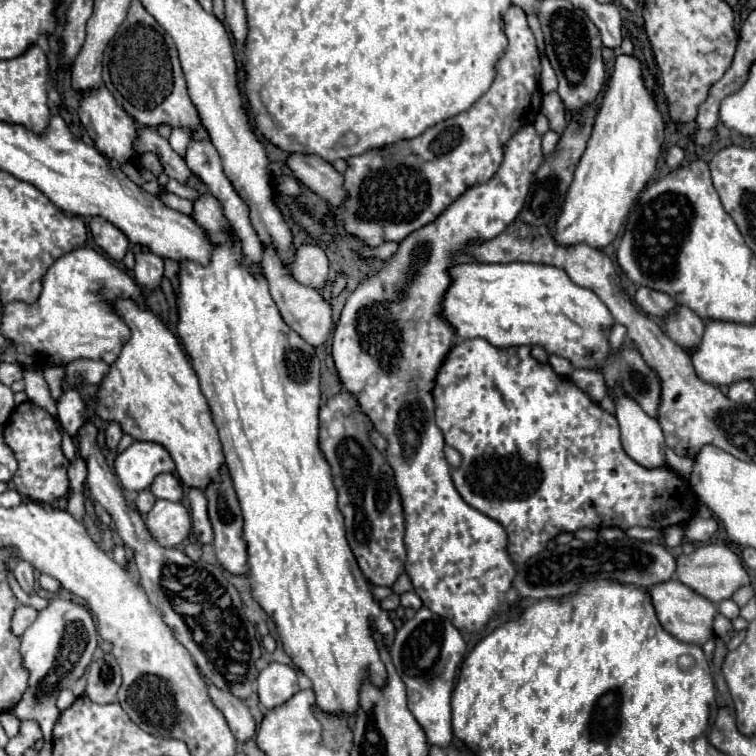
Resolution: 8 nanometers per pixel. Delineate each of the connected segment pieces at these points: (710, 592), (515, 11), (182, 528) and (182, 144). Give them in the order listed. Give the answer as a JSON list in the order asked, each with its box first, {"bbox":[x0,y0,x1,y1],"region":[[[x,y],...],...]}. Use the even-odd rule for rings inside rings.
[{"bbox":[676,543,752,603],"region":[[[718,543],[702,545],[692,555],[680,555],[676,579],[682,581],[684,585],[688,585],[690,589],[694,589],[696,593],[704,595],[706,599],[714,601],[714,603],[720,603],[722,599],[730,599],[736,589],[752,583],[752,579],[746,571],[744,563],[740,561],[740,557],[730,547],[718,545]]]},{"bbox":[334,5,542,247],"region":[[[512,5],[506,11],[504,33],[508,37],[508,47],[496,63],[498,77],[494,79],[492,87],[468,111],[426,129],[416,139],[400,141],[400,143],[382,147],[382,149],[370,149],[358,157],[348,159],[348,169],[344,173],[344,183],[342,183],[346,197],[344,197],[342,205],[334,209],[336,229],[360,239],[368,247],[378,247],[384,241],[400,243],[412,231],[434,221],[442,213],[442,209],[446,209],[446,205],[450,205],[450,201],[458,199],[470,185],[488,181],[498,171],[498,165],[502,163],[504,143],[522,125],[534,123],[534,119],[540,111],[540,103],[542,103],[540,57],[538,57],[534,35],[526,23],[526,13],[520,7]]]},{"bbox":[146,499,192,547],"region":[[[158,499],[152,507],[152,511],[146,515],[146,525],[150,533],[158,539],[160,545],[176,547],[180,545],[192,529],[190,513],[182,503],[172,503]]]},{"bbox":[170,127,190,157],"region":[[[176,127],[174,131],[172,131],[172,135],[170,135],[170,145],[172,145],[172,149],[180,155],[180,157],[184,157],[186,155],[186,145],[188,145],[188,141],[190,141],[190,133],[188,133],[188,129],[184,129],[184,127]]]}]

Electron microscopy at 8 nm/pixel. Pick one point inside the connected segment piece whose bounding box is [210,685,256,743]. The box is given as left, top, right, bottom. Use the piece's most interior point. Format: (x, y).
(242, 724)

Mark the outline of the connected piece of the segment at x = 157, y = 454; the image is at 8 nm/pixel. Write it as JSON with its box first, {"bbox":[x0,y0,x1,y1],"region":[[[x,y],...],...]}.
{"bbox":[114,441,174,491],"region":[[[134,441],[126,451],[116,455],[114,473],[124,491],[142,491],[150,487],[156,475],[174,473],[174,461],[162,445]]]}

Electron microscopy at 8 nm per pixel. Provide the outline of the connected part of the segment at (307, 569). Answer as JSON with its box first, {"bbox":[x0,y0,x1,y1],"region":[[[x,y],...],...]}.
{"bbox":[176,173,394,725],"region":[[[192,173],[186,181],[188,187],[192,187],[194,191],[198,191],[198,197],[194,199],[194,211],[192,211],[192,219],[204,229],[206,239],[212,245],[212,257],[210,257],[210,265],[202,267],[194,261],[182,261],[180,263],[180,271],[178,271],[178,297],[176,297],[176,307],[178,307],[178,335],[184,343],[186,353],[190,355],[192,367],[200,379],[200,389],[204,393],[204,397],[208,399],[212,417],[214,417],[214,425],[218,429],[220,435],[220,443],[226,455],[226,467],[230,471],[240,507],[242,507],[242,515],[244,515],[244,539],[248,543],[248,565],[250,565],[250,573],[248,577],[254,581],[254,599],[260,603],[260,607],[276,621],[276,629],[278,635],[284,643],[284,651],[292,657],[292,661],[300,667],[300,671],[312,679],[314,683],[314,691],[316,691],[316,701],[318,707],[322,711],[346,711],[350,715],[350,725],[354,725],[354,705],[358,705],[358,681],[362,681],[362,677],[366,677],[366,673],[370,673],[370,677],[374,677],[374,685],[382,685],[382,681],[386,679],[386,667],[380,659],[376,641],[372,637],[372,629],[370,623],[376,625],[376,631],[380,631],[386,637],[386,643],[392,643],[394,637],[394,625],[388,617],[388,613],[380,607],[380,603],[372,597],[370,587],[366,577],[362,575],[350,547],[346,541],[346,533],[344,533],[344,517],[336,505],[336,487],[332,483],[332,475],[330,475],[330,465],[324,459],[320,447],[318,447],[318,407],[320,407],[320,361],[316,357],[316,351],[310,349],[310,345],[306,345],[306,341],[302,341],[302,337],[298,337],[298,333],[294,333],[280,317],[280,311],[274,303],[274,299],[270,297],[268,291],[268,281],[262,273],[262,263],[254,263],[254,265],[246,265],[244,263],[244,255],[242,255],[242,243],[240,237],[232,235],[232,225],[226,219],[224,211],[222,211],[222,203],[218,201],[218,197],[214,197],[210,193],[210,189],[202,183],[202,179]]]}

